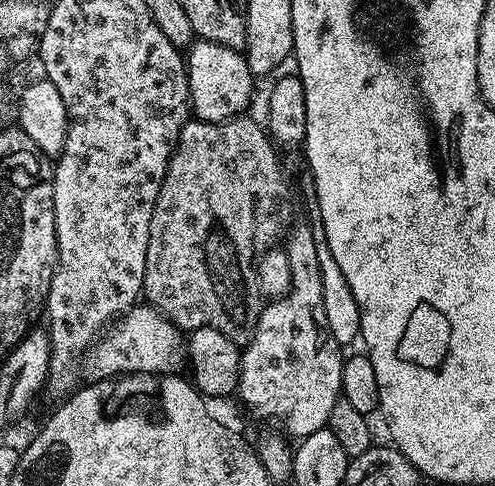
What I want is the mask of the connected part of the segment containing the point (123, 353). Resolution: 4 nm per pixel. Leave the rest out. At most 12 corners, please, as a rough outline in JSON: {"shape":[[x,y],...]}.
{"shape":[[138,303],[90,346],[91,382],[174,375],[183,330]]}

